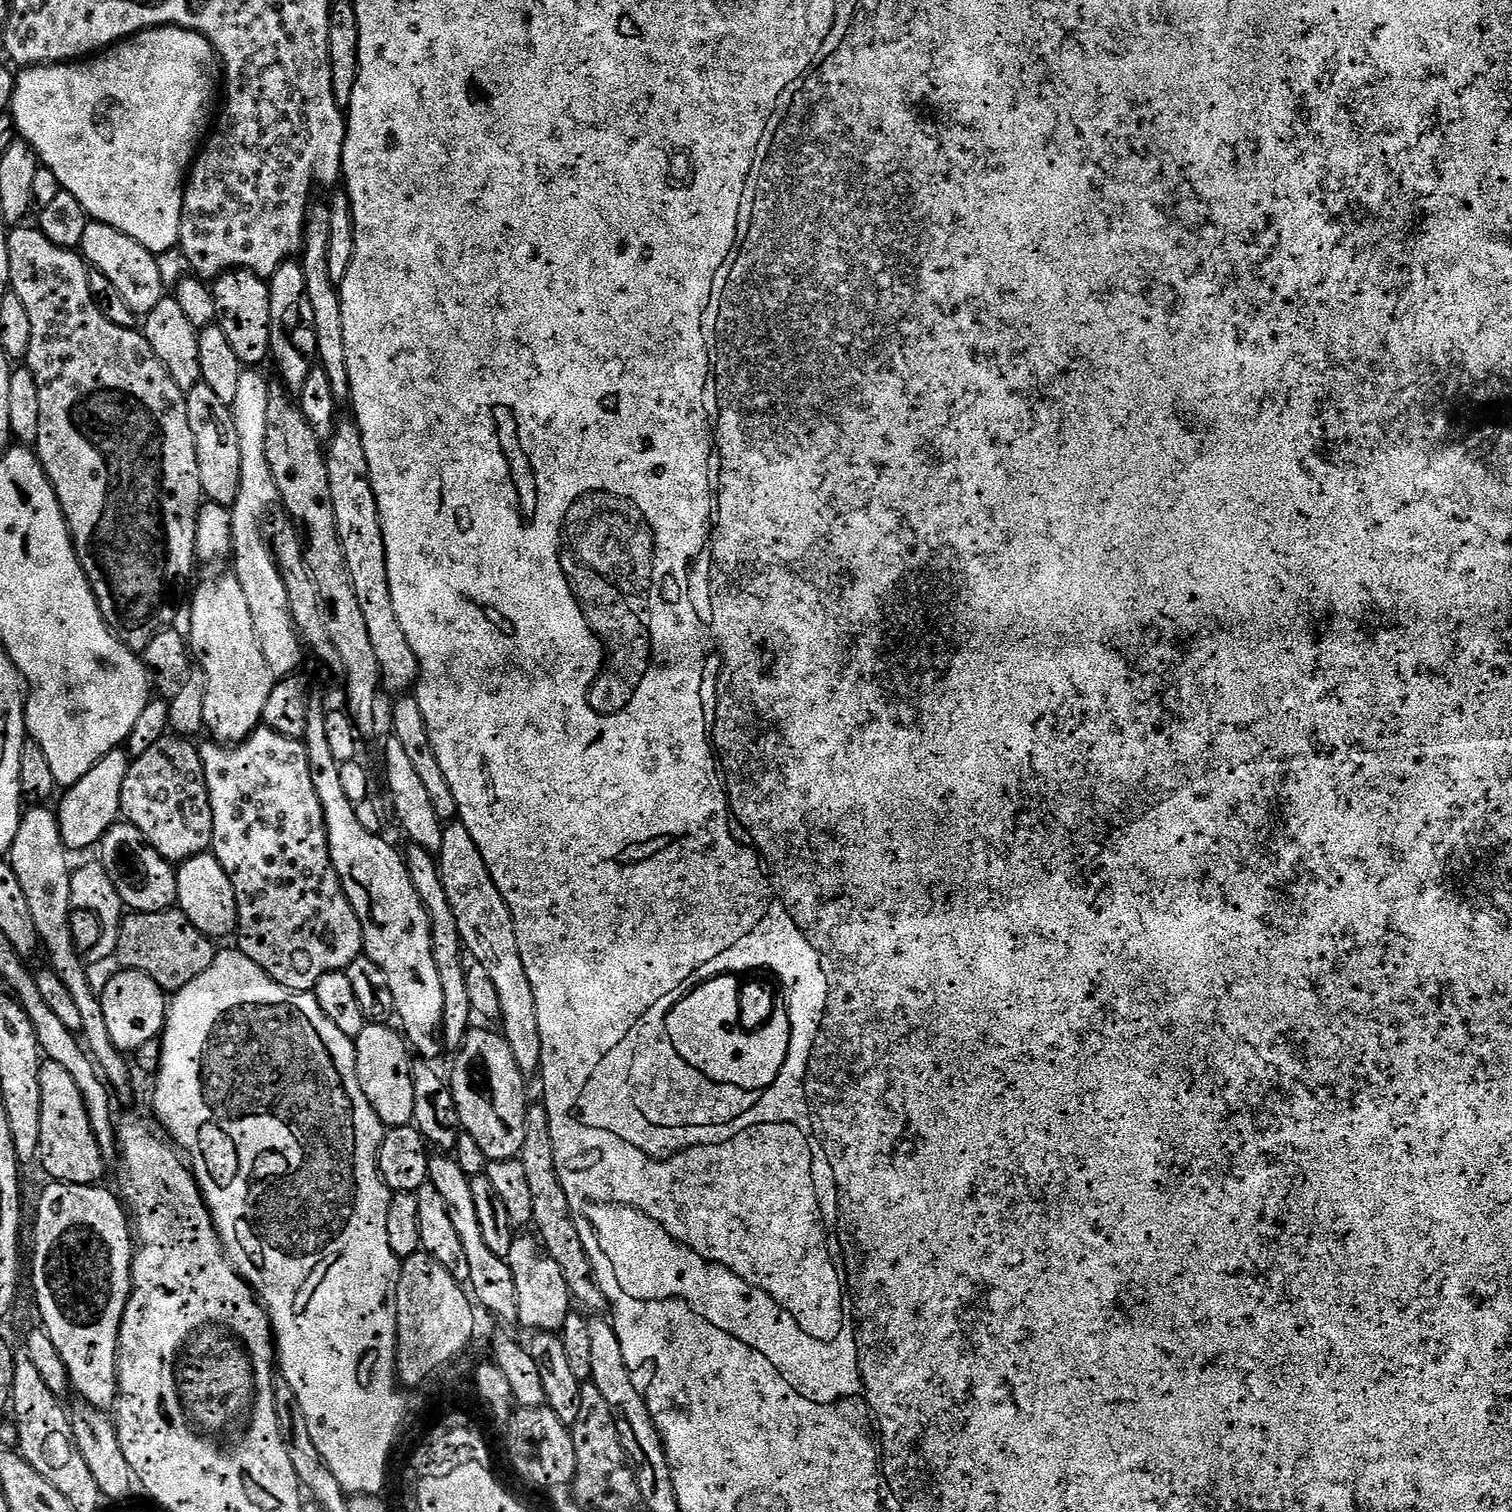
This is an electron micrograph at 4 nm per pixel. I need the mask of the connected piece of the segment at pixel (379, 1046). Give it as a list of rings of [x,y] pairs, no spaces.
[[[365,1023],[362,1034],[354,1037],[354,1043],[358,1082],[362,1086],[362,1094],[366,1094],[366,1102],[374,1106],[374,1114],[378,1114],[385,1129],[409,1127],[413,1123],[412,1115],[414,1114],[414,1078],[412,1077],[414,1052],[407,1039],[395,1027],[387,1024]]]

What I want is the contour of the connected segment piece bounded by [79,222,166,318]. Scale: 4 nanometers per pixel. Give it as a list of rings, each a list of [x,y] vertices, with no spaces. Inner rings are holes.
[[[90,222],[86,226],[86,234],[82,238],[79,251],[95,271],[106,274],[114,286],[118,286],[118,294],[126,298],[126,302],[136,312],[137,317],[144,318],[158,302],[164,299],[164,276],[160,273],[160,264],[155,255],[146,251],[141,244],[134,242],[126,234],[111,228],[109,224]]]

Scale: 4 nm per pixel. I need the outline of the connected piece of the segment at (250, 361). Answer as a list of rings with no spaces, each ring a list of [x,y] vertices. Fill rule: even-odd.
[[[237,268],[224,273],[211,285],[216,299],[218,327],[226,330],[234,354],[238,354],[241,365],[260,366],[269,359],[270,346],[270,290],[268,284],[258,274],[245,268]]]

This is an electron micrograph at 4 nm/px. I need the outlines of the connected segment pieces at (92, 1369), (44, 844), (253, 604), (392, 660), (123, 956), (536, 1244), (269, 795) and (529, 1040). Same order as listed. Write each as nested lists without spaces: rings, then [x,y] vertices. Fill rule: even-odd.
[[[55,1182],[45,1183],[44,1193],[40,1196],[40,1201],[36,1204],[36,1225],[32,1232],[36,1235],[36,1245],[32,1248],[32,1288],[36,1291],[36,1304],[40,1307],[40,1316],[44,1331],[50,1334],[50,1342],[54,1342],[58,1354],[62,1354],[62,1362],[66,1362],[68,1371],[68,1383],[80,1395],[79,1399],[83,1403],[94,1406],[101,1410],[108,1410],[115,1405],[118,1399],[118,1385],[116,1383],[116,1351],[120,1345],[120,1327],[124,1311],[128,1305],[128,1298],[132,1294],[132,1258],[134,1255],[134,1232],[130,1227],[130,1218],[126,1213],[125,1205],[121,1197],[116,1196],[105,1186],[87,1184],[78,1186],[77,1184],[58,1184]]]
[[[32,806],[29,809],[29,812],[27,809],[21,815],[18,834],[12,843],[10,853],[12,869],[14,874],[18,874],[18,882],[22,882],[26,902],[30,905],[30,914],[34,917],[34,926],[38,926],[42,952],[48,955],[47,965],[58,974],[58,978],[62,978],[62,984],[66,986],[66,990],[70,990],[74,1003],[78,1006],[87,1051],[96,1067],[100,1069],[109,1089],[117,1097],[128,1096],[132,1092],[133,1065],[129,1057],[114,1046],[110,1030],[106,1030],[106,1014],[102,1014],[98,988],[92,985],[92,980],[88,977],[90,968],[74,942],[72,933],[74,907],[71,900],[74,868],[73,865],[68,865],[70,853],[62,842],[59,815],[53,809],[51,812],[51,807],[48,806]]]
[[[254,520],[232,521],[233,559],[240,560],[234,568],[234,574],[242,586],[242,594],[246,594],[246,602],[250,602],[250,614],[254,618],[254,630],[260,639],[262,650],[266,654],[266,662],[272,675],[283,678],[293,675],[296,668],[306,656],[306,648],[302,637],[292,619],[292,608],[288,604],[288,590],[280,573],[280,567],[272,559],[272,552],[263,538],[260,528]]]
[[[352,422],[341,423],[327,447],[326,455],[338,538],[346,554],[346,566],[354,582],[354,594],[358,594],[358,606],[362,606],[362,614],[366,618],[366,630],[370,630],[370,638],[374,642],[374,654],[378,654],[382,688],[385,693],[404,694],[419,681],[420,663],[402,630],[402,622],[398,622],[398,614],[394,614],[378,502],[372,489],[359,427]]]
[[[179,910],[132,912],[123,917],[114,960],[115,963],[120,963],[121,969],[146,974],[150,978],[154,978],[154,982],[158,982],[158,986],[163,988],[165,993],[175,994],[181,992],[187,984],[194,982],[202,974],[206,974],[206,970],[210,970],[210,966],[216,961],[218,951],[217,945],[212,944],[215,943],[206,934],[197,930],[190,922],[190,918],[186,918],[184,913]]]
[[[521,1235],[510,1250],[510,1254],[506,1257],[510,1270],[514,1274],[514,1284],[518,1290],[518,1310],[519,1323],[524,1323],[526,1327],[533,1328],[533,1333],[550,1332],[559,1333],[564,1327],[569,1312],[573,1311],[574,1301],[572,1291],[566,1284],[566,1274],[562,1274],[562,1266],[558,1266],[558,1262],[552,1256],[549,1256],[543,1243],[539,1239]]]
[[[267,726],[257,728],[239,746],[207,743],[201,743],[199,749],[214,818],[210,852],[234,886],[239,951],[283,988],[312,992],[322,974],[345,971],[362,955],[364,931],[332,865],[324,811],[312,781],[308,747],[303,739],[283,736]]]
[[[452,822],[444,829],[444,841],[438,853],[440,874],[444,877],[444,889],[446,898],[450,898],[450,906],[454,910],[454,918],[458,918],[458,932],[466,952],[478,958],[482,965],[486,966],[494,987],[498,990],[498,999],[501,1002],[500,1020],[504,1022],[502,1035],[512,1050],[514,1060],[524,1071],[525,1077],[535,1077],[540,1071],[540,1059],[542,1058],[542,1038],[538,1030],[538,1006],[534,1006],[534,990],[530,990],[530,978],[526,978],[526,966],[522,964],[522,954],[518,950],[518,938],[516,927],[512,921],[512,912],[507,902],[502,898],[498,886],[494,886],[494,878],[474,842],[470,838],[470,830],[459,822]]]

